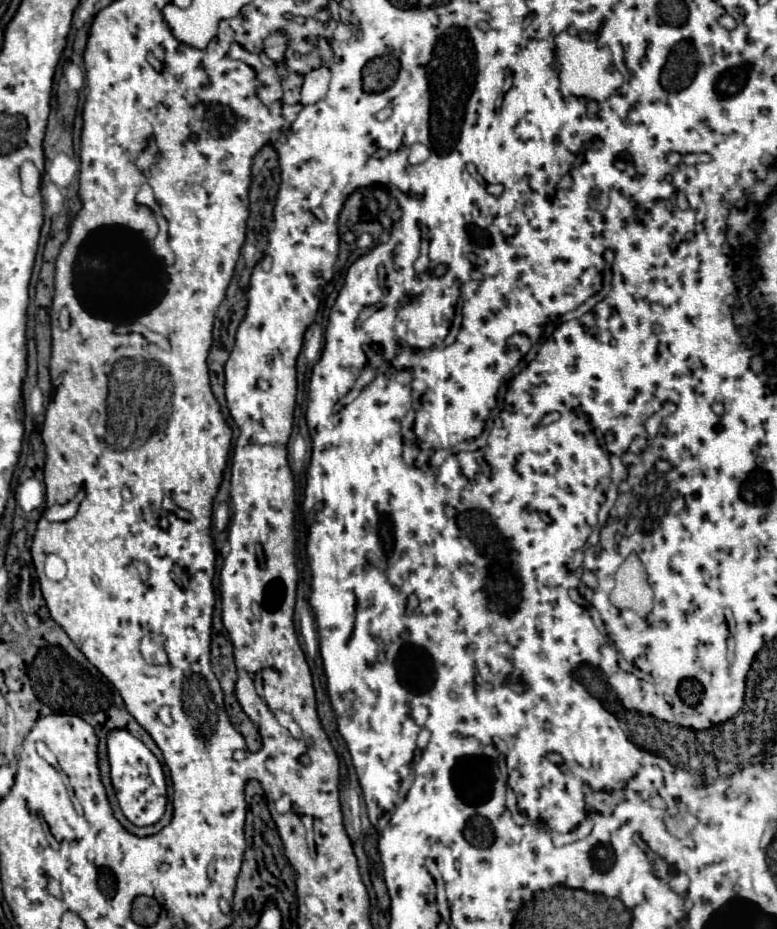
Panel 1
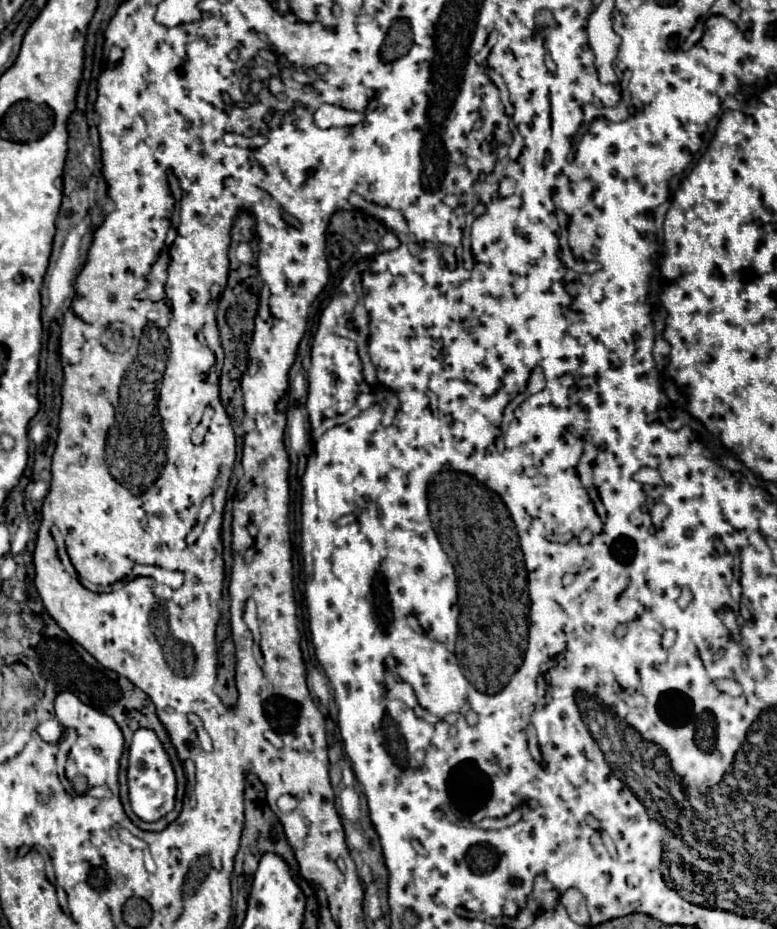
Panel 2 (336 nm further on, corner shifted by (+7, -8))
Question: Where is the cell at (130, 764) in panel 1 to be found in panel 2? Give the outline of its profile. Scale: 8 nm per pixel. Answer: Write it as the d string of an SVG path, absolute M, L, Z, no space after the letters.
M139 729L133 735L129 747L129 767L127 767L127 785L129 785L129 801L133 813L151 823L165 817L175 803L175 773L167 759L167 753L161 741L149 729Z

